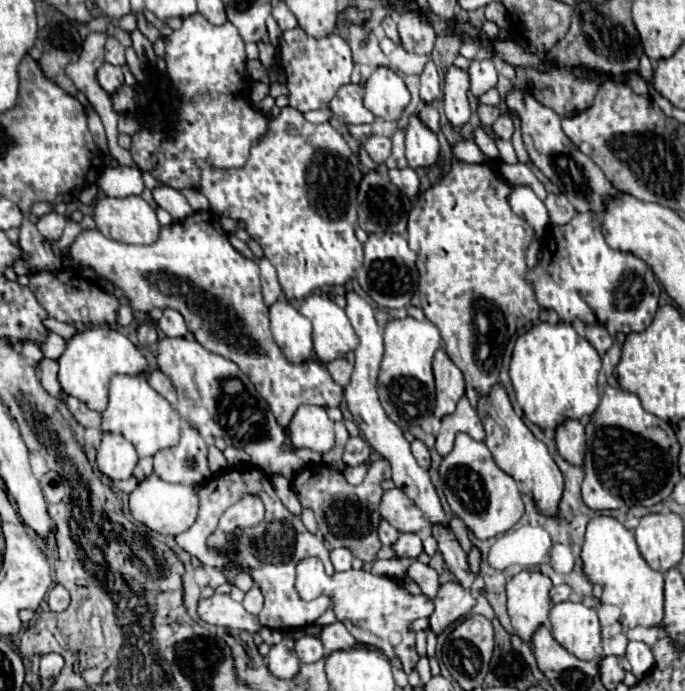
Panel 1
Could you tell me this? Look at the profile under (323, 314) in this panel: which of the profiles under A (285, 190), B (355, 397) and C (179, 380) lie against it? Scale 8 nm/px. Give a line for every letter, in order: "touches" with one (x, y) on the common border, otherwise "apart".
A: touches (306, 296)
B: touches (353, 329)
C: apart

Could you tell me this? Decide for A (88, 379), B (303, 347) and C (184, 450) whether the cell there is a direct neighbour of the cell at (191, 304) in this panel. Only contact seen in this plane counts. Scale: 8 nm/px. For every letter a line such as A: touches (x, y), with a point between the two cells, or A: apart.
A: apart
B: touches (278, 344)
C: apart

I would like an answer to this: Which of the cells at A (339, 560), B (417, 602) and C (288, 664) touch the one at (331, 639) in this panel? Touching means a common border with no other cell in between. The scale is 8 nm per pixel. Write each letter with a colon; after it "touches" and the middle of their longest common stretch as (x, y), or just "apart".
A: apart
B: touches (347, 630)
C: apart

